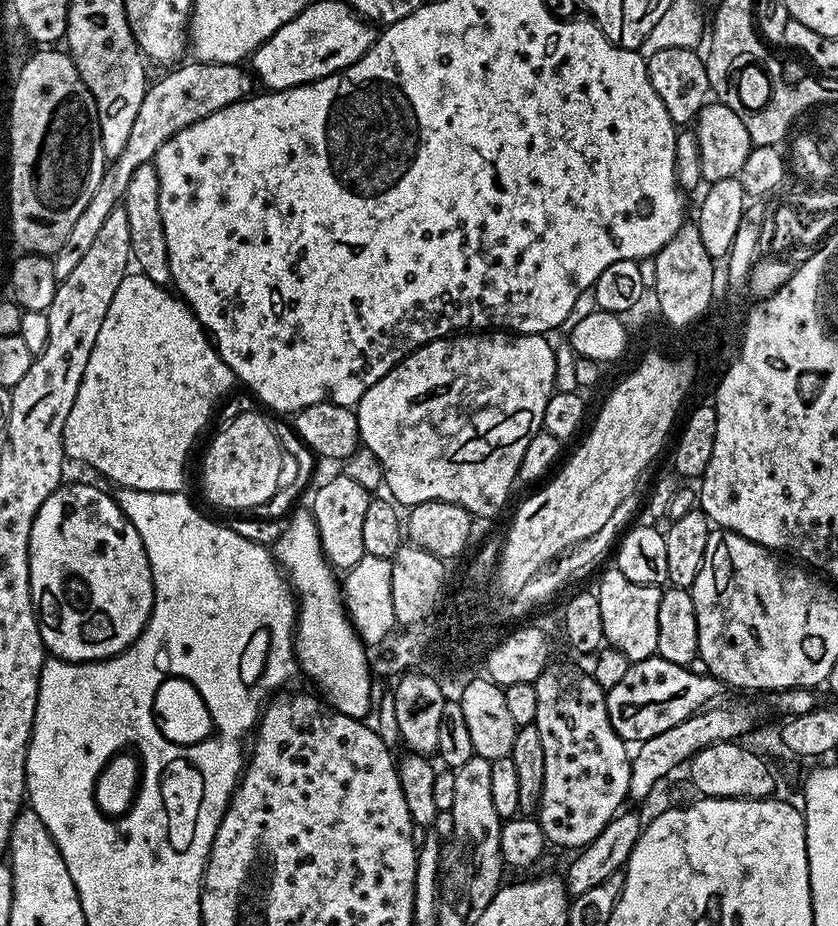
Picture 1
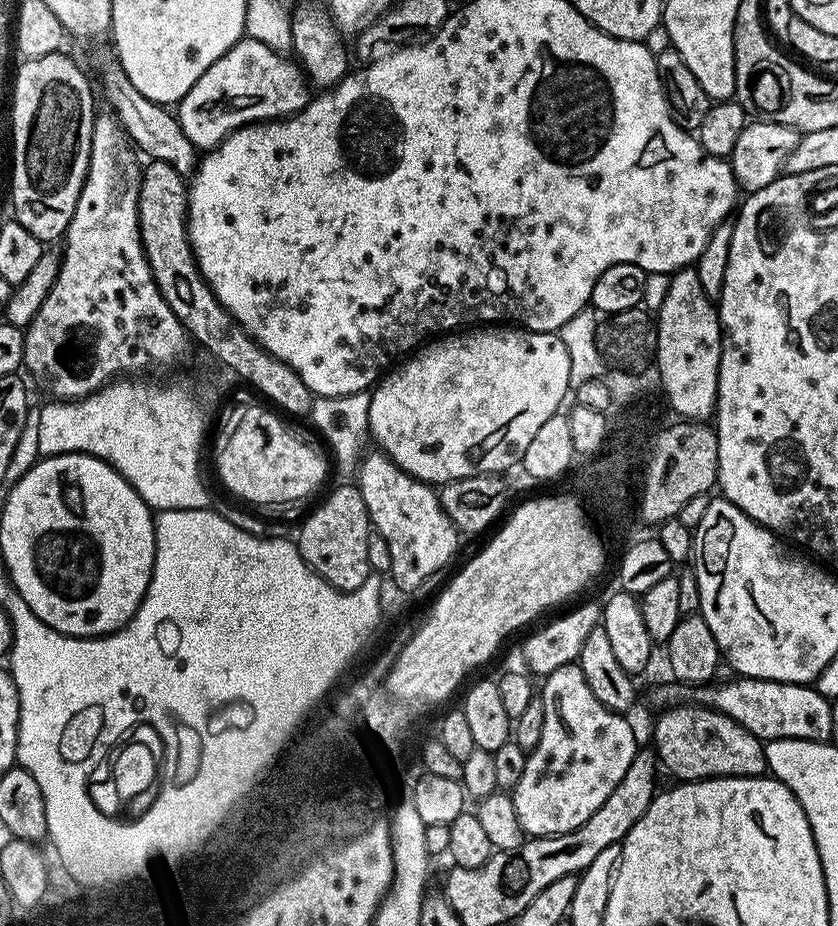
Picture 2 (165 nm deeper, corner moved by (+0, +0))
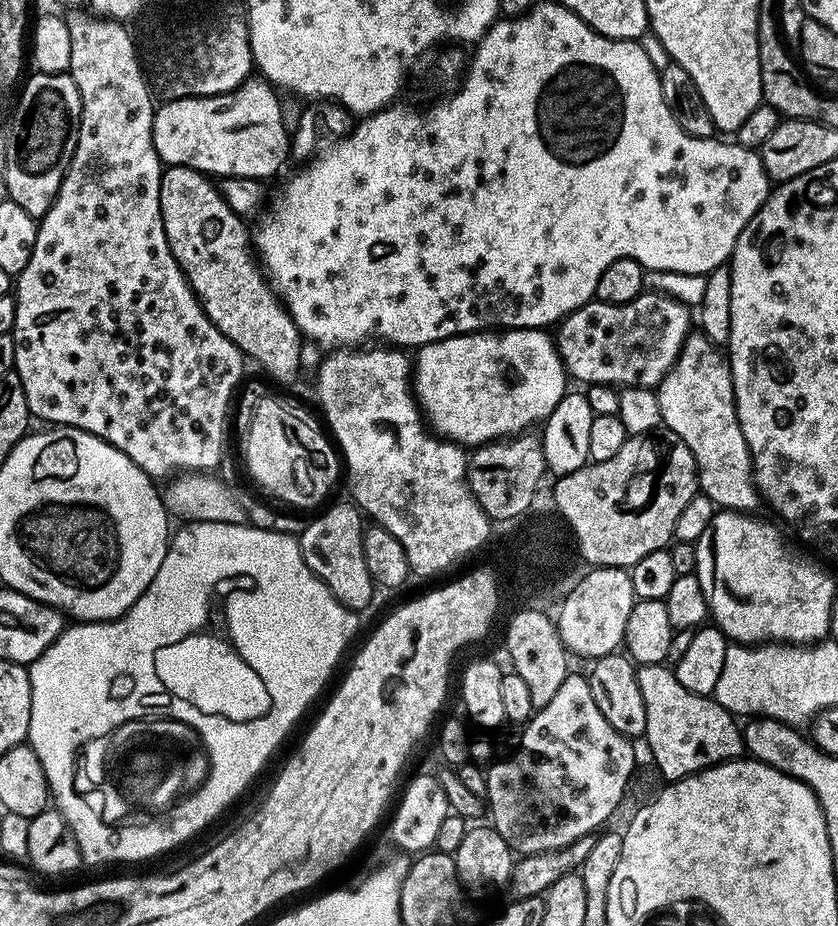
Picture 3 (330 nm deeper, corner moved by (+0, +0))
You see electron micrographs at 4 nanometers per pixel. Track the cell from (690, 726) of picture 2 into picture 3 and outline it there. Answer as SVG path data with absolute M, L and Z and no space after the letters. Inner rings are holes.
M664 664L639 665L636 677L638 690L642 690L642 702L646 702L643 738L650 742L655 771L660 771L665 781L681 780L703 768L739 760L745 755L744 734L737 717L727 712L715 698L686 690L686 686L678 682L675 671Z

